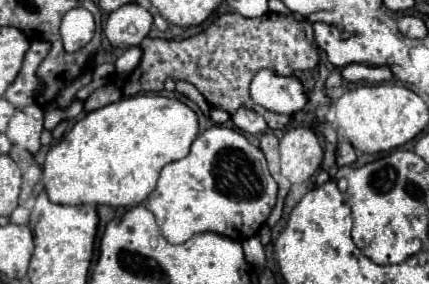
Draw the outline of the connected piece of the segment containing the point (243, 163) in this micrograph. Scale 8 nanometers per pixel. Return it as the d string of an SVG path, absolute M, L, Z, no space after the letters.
M211 126L199 134L185 158L161 170L147 208L157 218L163 238L183 244L193 234L217 232L231 240L247 240L267 222L277 202L277 182L267 170L265 156L247 138L227 126Z

